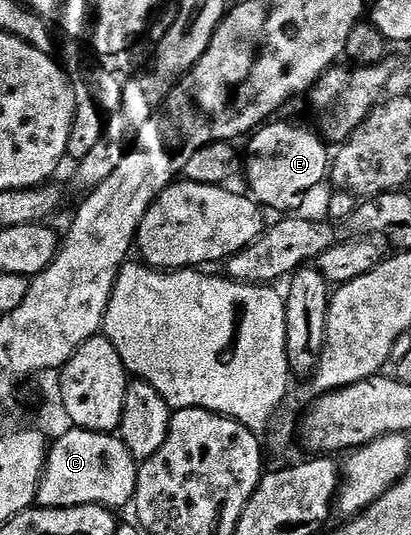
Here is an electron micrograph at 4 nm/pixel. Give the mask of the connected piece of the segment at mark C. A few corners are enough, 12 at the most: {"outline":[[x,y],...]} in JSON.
{"outline":[[68,427],[37,504],[128,507],[139,462],[118,435]]}

